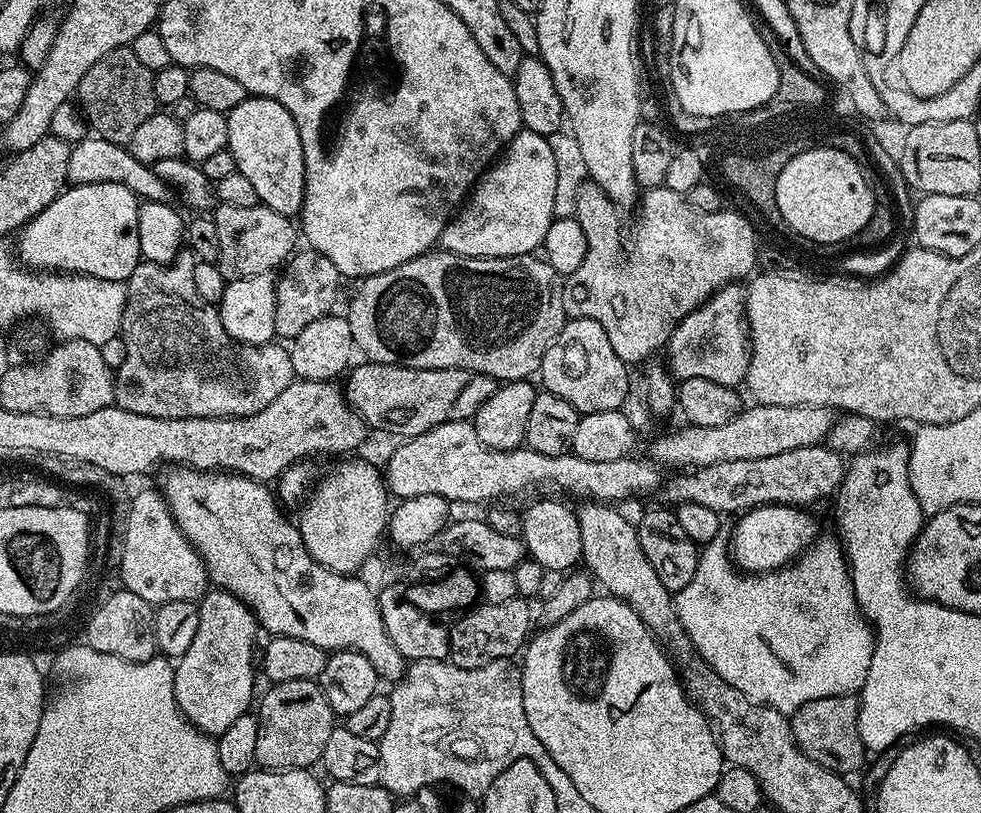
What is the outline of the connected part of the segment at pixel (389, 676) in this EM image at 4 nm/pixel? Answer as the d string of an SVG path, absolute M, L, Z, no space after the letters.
M183 466L165 467L160 474L158 491L163 496L164 501L168 503L168 508L172 511L174 522L200 555L200 560L203 561L204 568L208 571L209 581L217 589L234 594L247 608L251 609L256 616L257 625L263 631L265 628L268 631L267 635L269 637L285 636L286 638L302 638L329 654L333 652L357 652L369 660L370 666L374 666L376 675L381 681L388 680L387 682L395 682L404 676L406 661L402 654L398 654L398 649L394 647L394 642L390 642L390 638L386 634L386 626L382 626L382 614L380 613L380 602L377 593L375 591L371 592L368 589L367 582L359 580L361 578L359 575L334 572L326 566L314 562L314 558L306 550L306 546L302 542L299 527L293 521L291 524L290 521L284 520L285 509L282 507L275 491L267 483L252 480L248 476L239 476L236 472L199 472L197 468L186 468Z

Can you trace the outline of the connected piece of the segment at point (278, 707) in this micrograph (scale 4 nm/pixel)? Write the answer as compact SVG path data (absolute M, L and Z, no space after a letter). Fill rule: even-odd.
M295 680L272 684L269 689L258 700L258 743L254 749L256 764L269 772L311 769L319 765L324 758L326 741L338 726L338 717L330 702L326 702L326 694L322 694L319 683L315 680Z

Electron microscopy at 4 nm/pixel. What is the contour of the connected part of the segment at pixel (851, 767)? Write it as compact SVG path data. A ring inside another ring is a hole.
M855 695L831 696L806 702L806 706L791 713L792 741L800 747L802 754L818 762L818 766L841 774L856 772L863 766L866 757L862 734L858 734L859 709L860 702Z

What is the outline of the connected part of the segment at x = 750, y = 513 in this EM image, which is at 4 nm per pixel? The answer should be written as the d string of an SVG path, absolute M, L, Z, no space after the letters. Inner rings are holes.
M762 504L759 508L750 508L739 517L736 529L730 532L730 555L739 571L744 574L770 572L773 568L787 566L813 543L812 532L816 524L799 507L783 504Z

